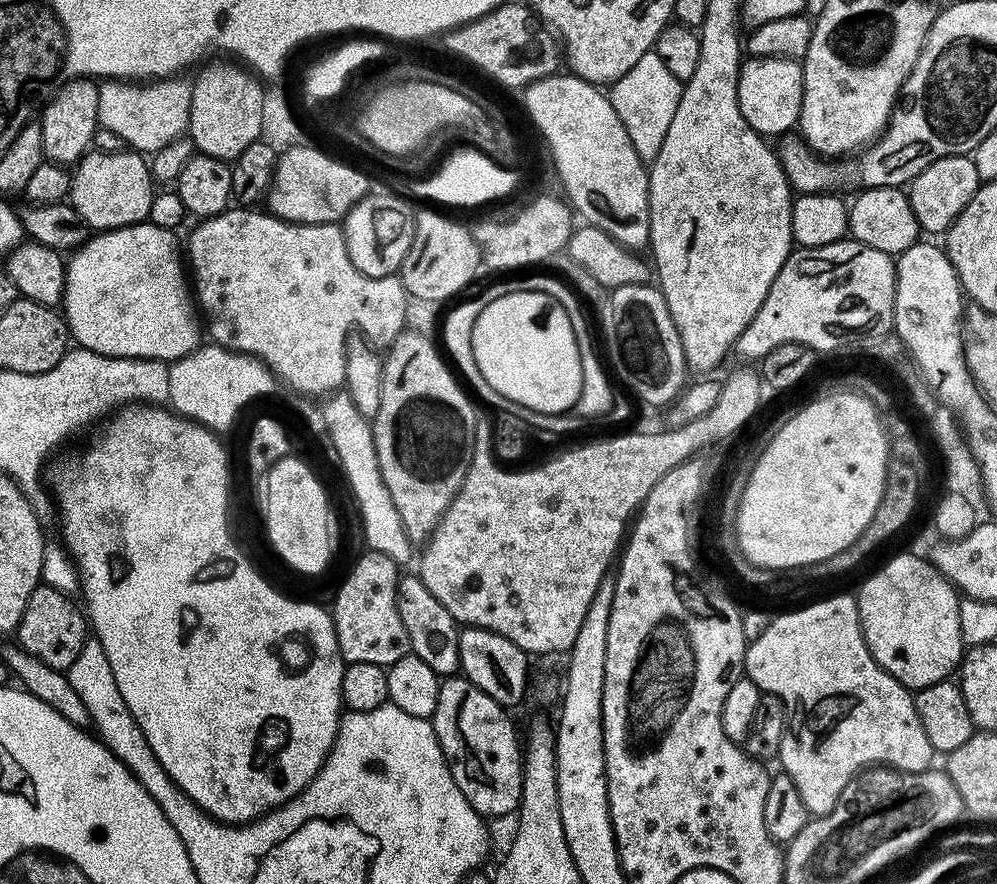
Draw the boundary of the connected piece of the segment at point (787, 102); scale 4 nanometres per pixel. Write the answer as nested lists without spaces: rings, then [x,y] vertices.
[[[753,56],[745,59],[740,65],[738,82],[738,106],[742,110],[742,118],[746,118],[749,126],[765,138],[783,137],[799,125],[803,89],[804,70],[799,59],[791,56]]]

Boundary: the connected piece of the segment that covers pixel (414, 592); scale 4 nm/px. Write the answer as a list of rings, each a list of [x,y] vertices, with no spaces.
[[[416,574],[401,575],[400,582],[396,585],[396,601],[398,614],[402,614],[402,626],[406,626],[411,655],[422,658],[422,662],[426,662],[426,666],[430,666],[430,670],[434,670],[436,676],[447,678],[457,675],[461,671],[459,660],[461,629],[450,614],[450,610],[446,610],[446,606],[442,606],[442,602],[438,602],[438,598],[430,594],[430,590],[426,590],[426,586]]]

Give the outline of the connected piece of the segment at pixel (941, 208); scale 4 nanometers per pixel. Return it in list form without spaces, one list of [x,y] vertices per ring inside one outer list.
[[[971,155],[947,156],[938,158],[938,162],[930,162],[930,166],[922,170],[922,174],[915,176],[906,185],[910,210],[914,210],[914,218],[918,218],[921,233],[947,233],[948,227],[956,221],[958,214],[966,210],[966,202],[974,198],[981,183],[978,166]]]

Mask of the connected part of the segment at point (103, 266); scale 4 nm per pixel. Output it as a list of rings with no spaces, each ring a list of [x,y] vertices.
[[[150,222],[131,224],[125,228],[97,231],[71,253],[66,264],[68,273],[62,315],[71,339],[79,347],[89,348],[103,356],[135,356],[137,360],[165,362],[178,361],[197,348],[201,343],[202,324],[190,291],[182,248],[176,245],[176,235],[173,229],[154,226]]]

